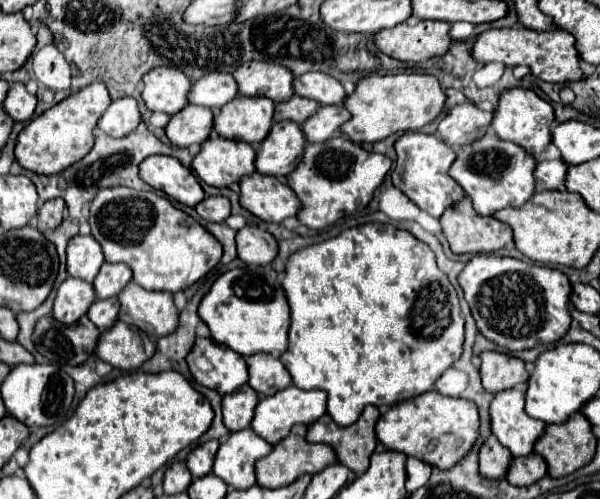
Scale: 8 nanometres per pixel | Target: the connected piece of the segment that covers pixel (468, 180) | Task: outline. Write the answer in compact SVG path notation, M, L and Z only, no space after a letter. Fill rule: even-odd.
M485 134L459 150L449 174L471 198L473 208L483 216L493 216L501 208L517 208L535 194L535 158L513 142Z

